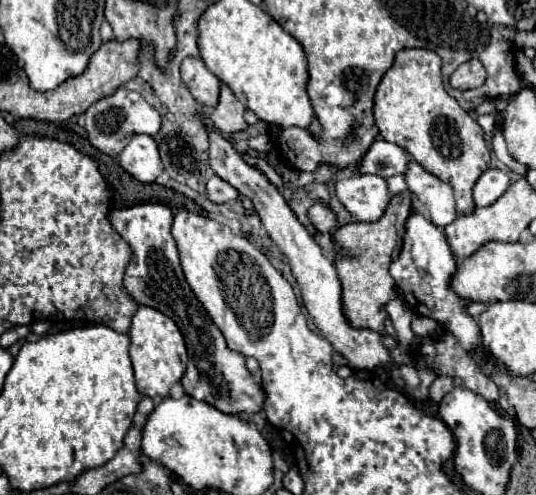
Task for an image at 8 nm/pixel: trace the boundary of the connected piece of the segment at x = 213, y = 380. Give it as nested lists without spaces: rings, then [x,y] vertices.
[[[147,202],[147,204],[111,210],[107,218],[111,226],[119,232],[119,236],[127,240],[129,246],[133,248],[133,258],[125,272],[127,292],[139,304],[151,306],[169,316],[171,320],[175,320],[181,334],[185,336],[189,352],[187,372],[181,378],[185,394],[189,394],[195,400],[203,400],[213,408],[233,416],[239,416],[243,412],[247,414],[261,412],[267,398],[263,386],[255,382],[251,372],[247,372],[245,356],[241,352],[229,350],[221,330],[213,324],[209,314],[205,312],[203,316],[203,306],[195,298],[193,290],[189,288],[183,276],[175,240],[171,236],[171,222],[173,222],[171,210],[165,204]]]

